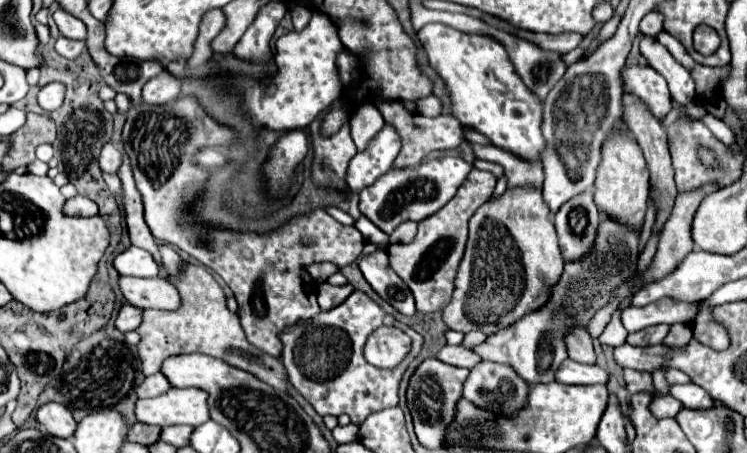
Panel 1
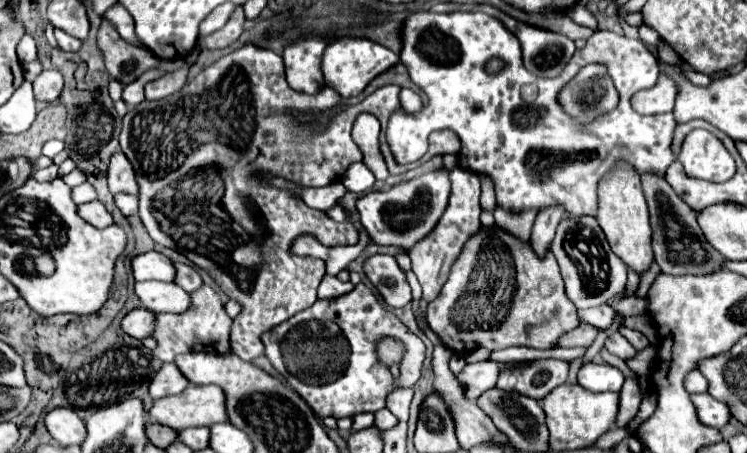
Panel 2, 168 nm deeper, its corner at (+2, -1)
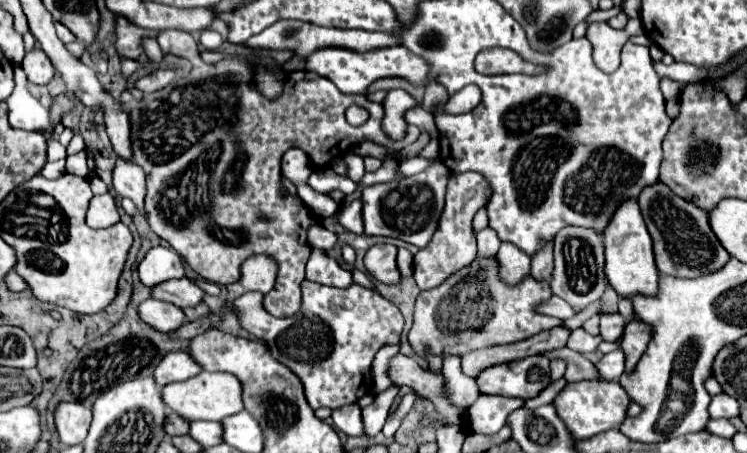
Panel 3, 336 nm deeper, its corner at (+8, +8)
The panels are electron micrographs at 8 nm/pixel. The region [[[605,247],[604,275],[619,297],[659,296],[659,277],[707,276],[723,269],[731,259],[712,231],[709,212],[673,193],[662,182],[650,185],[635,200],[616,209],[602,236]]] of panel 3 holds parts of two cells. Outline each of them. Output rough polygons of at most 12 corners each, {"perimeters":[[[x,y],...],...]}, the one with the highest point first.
{"perimeters":[[[662,182],[637,197],[658,272],[707,276],[731,259],[709,212]],[[637,200],[602,236],[619,297],[659,296],[653,242]]]}

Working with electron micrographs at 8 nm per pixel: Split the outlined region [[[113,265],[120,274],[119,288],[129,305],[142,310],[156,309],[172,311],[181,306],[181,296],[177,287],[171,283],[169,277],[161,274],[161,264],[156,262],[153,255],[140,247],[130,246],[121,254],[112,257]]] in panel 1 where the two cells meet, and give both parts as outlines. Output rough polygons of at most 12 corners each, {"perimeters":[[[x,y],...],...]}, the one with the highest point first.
{"perimeters":[[[140,247],[112,257],[120,276],[155,278],[161,264]],[[120,276],[129,305],[172,311],[181,296],[169,277]]]}

